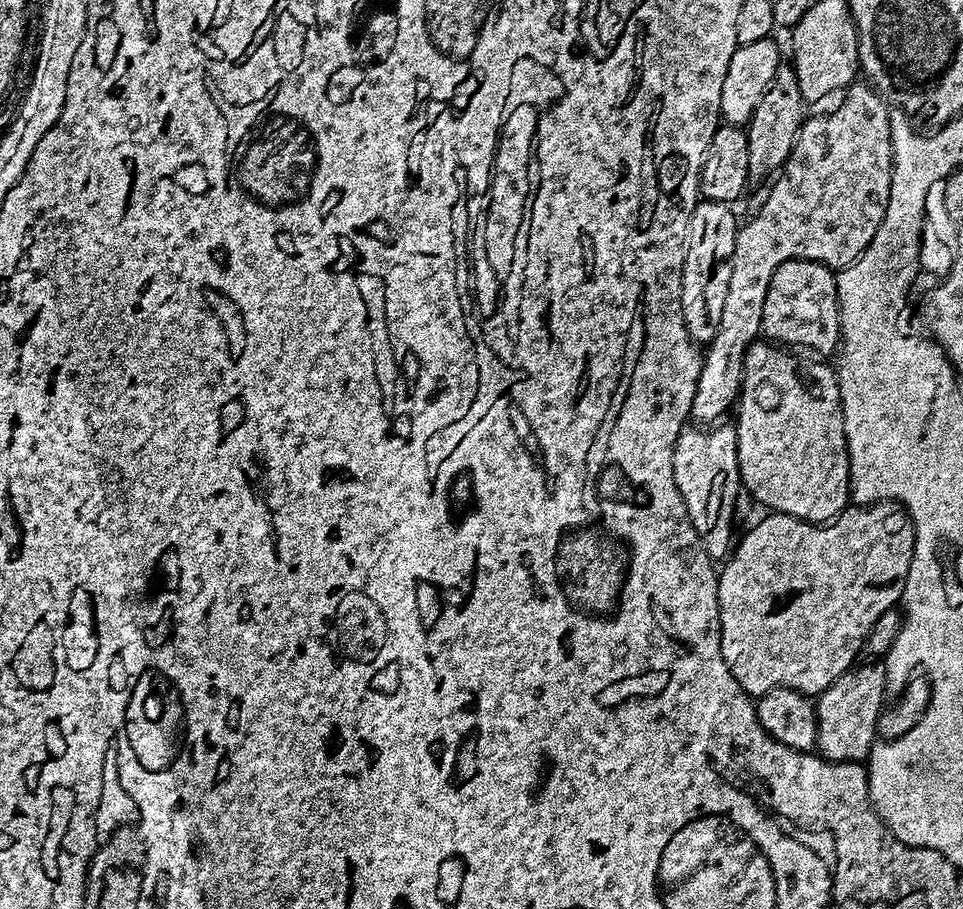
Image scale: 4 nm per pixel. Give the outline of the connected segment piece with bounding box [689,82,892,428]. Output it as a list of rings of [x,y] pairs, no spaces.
[[[853,82],[851,86],[843,93],[840,105],[833,112],[823,114],[812,114],[804,121],[804,125],[800,128],[800,136],[796,139],[796,144],[792,148],[792,153],[788,156],[788,160],[784,163],[784,167],[780,169],[778,175],[771,181],[772,189],[768,192],[768,197],[760,204],[760,209],[749,218],[743,221],[742,227],[736,234],[736,245],[734,246],[734,254],[732,255],[732,266],[730,276],[730,287],[726,292],[725,309],[722,310],[721,325],[718,334],[714,336],[708,345],[707,354],[704,354],[699,373],[696,379],[695,396],[691,402],[691,410],[689,415],[697,425],[708,428],[719,423],[722,417],[730,408],[737,403],[739,399],[741,378],[744,373],[744,355],[748,351],[751,344],[757,341],[762,332],[762,318],[764,317],[764,308],[766,302],[766,290],[769,289],[770,278],[773,277],[774,270],[778,266],[782,266],[782,262],[790,262],[791,260],[813,260],[819,264],[824,264],[827,268],[839,270],[848,267],[856,260],[860,259],[861,254],[870,246],[870,242],[874,238],[874,234],[878,230],[878,226],[882,226],[882,218],[886,214],[886,206],[890,198],[890,182],[892,181],[892,139],[890,138],[890,115],[889,105],[884,103],[884,99],[877,94],[872,85],[867,82]]]

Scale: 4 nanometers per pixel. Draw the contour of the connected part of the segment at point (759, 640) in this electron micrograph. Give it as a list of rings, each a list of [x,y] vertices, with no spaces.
[[[881,500],[879,504],[867,506],[849,506],[836,517],[825,524],[813,524],[799,516],[783,514],[768,514],[765,520],[760,520],[744,537],[739,537],[726,563],[719,569],[718,602],[720,603],[720,649],[722,658],[745,692],[753,698],[759,698],[771,688],[792,688],[805,694],[819,694],[838,677],[857,663],[856,655],[861,655],[864,640],[870,634],[874,622],[882,618],[882,614],[893,611],[901,603],[904,595],[906,574],[910,570],[910,562],[914,554],[914,526],[908,512],[895,500]]]

